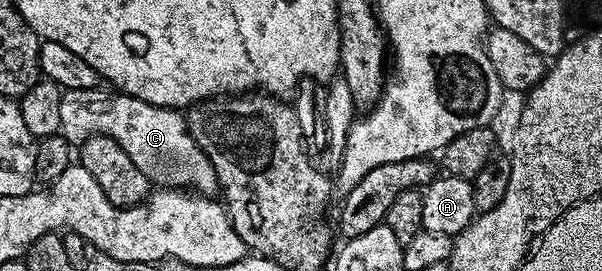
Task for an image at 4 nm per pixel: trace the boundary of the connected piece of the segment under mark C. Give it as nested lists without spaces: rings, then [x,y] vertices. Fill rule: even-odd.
[[[71,88],[62,91],[60,103],[60,135],[70,145],[80,146],[88,136],[110,136],[118,146],[143,170],[150,185],[162,189],[192,190],[212,197],[218,191],[215,166],[191,138],[186,117],[176,108],[160,108],[134,96],[101,92],[92,88]]]

